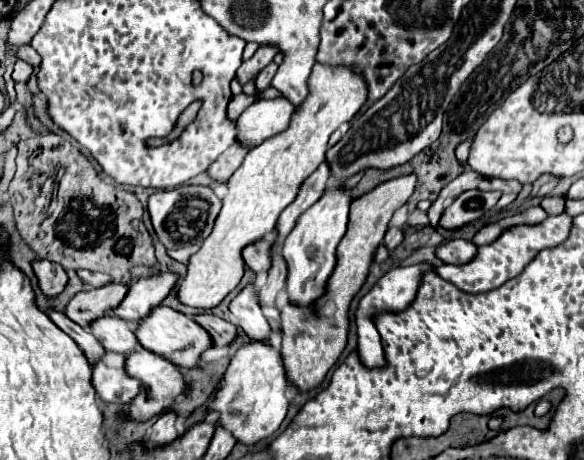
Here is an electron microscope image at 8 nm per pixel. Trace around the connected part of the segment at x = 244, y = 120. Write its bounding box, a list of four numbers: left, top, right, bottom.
[237,96,293,148]

